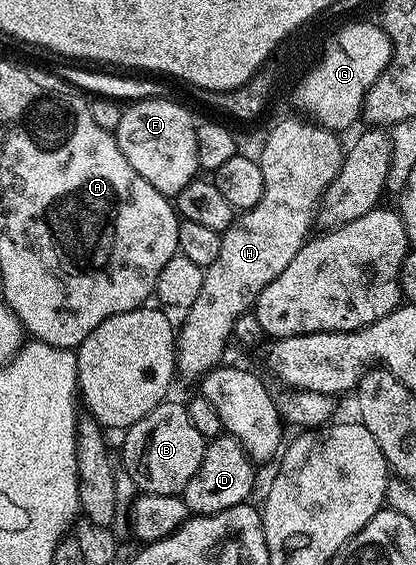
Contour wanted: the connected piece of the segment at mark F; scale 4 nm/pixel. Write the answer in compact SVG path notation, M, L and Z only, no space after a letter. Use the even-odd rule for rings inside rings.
M148 99L128 104L121 115L121 123L113 134L121 147L125 159L157 191L174 195L190 181L196 180L200 172L197 159L197 117L183 105L168 99Z

